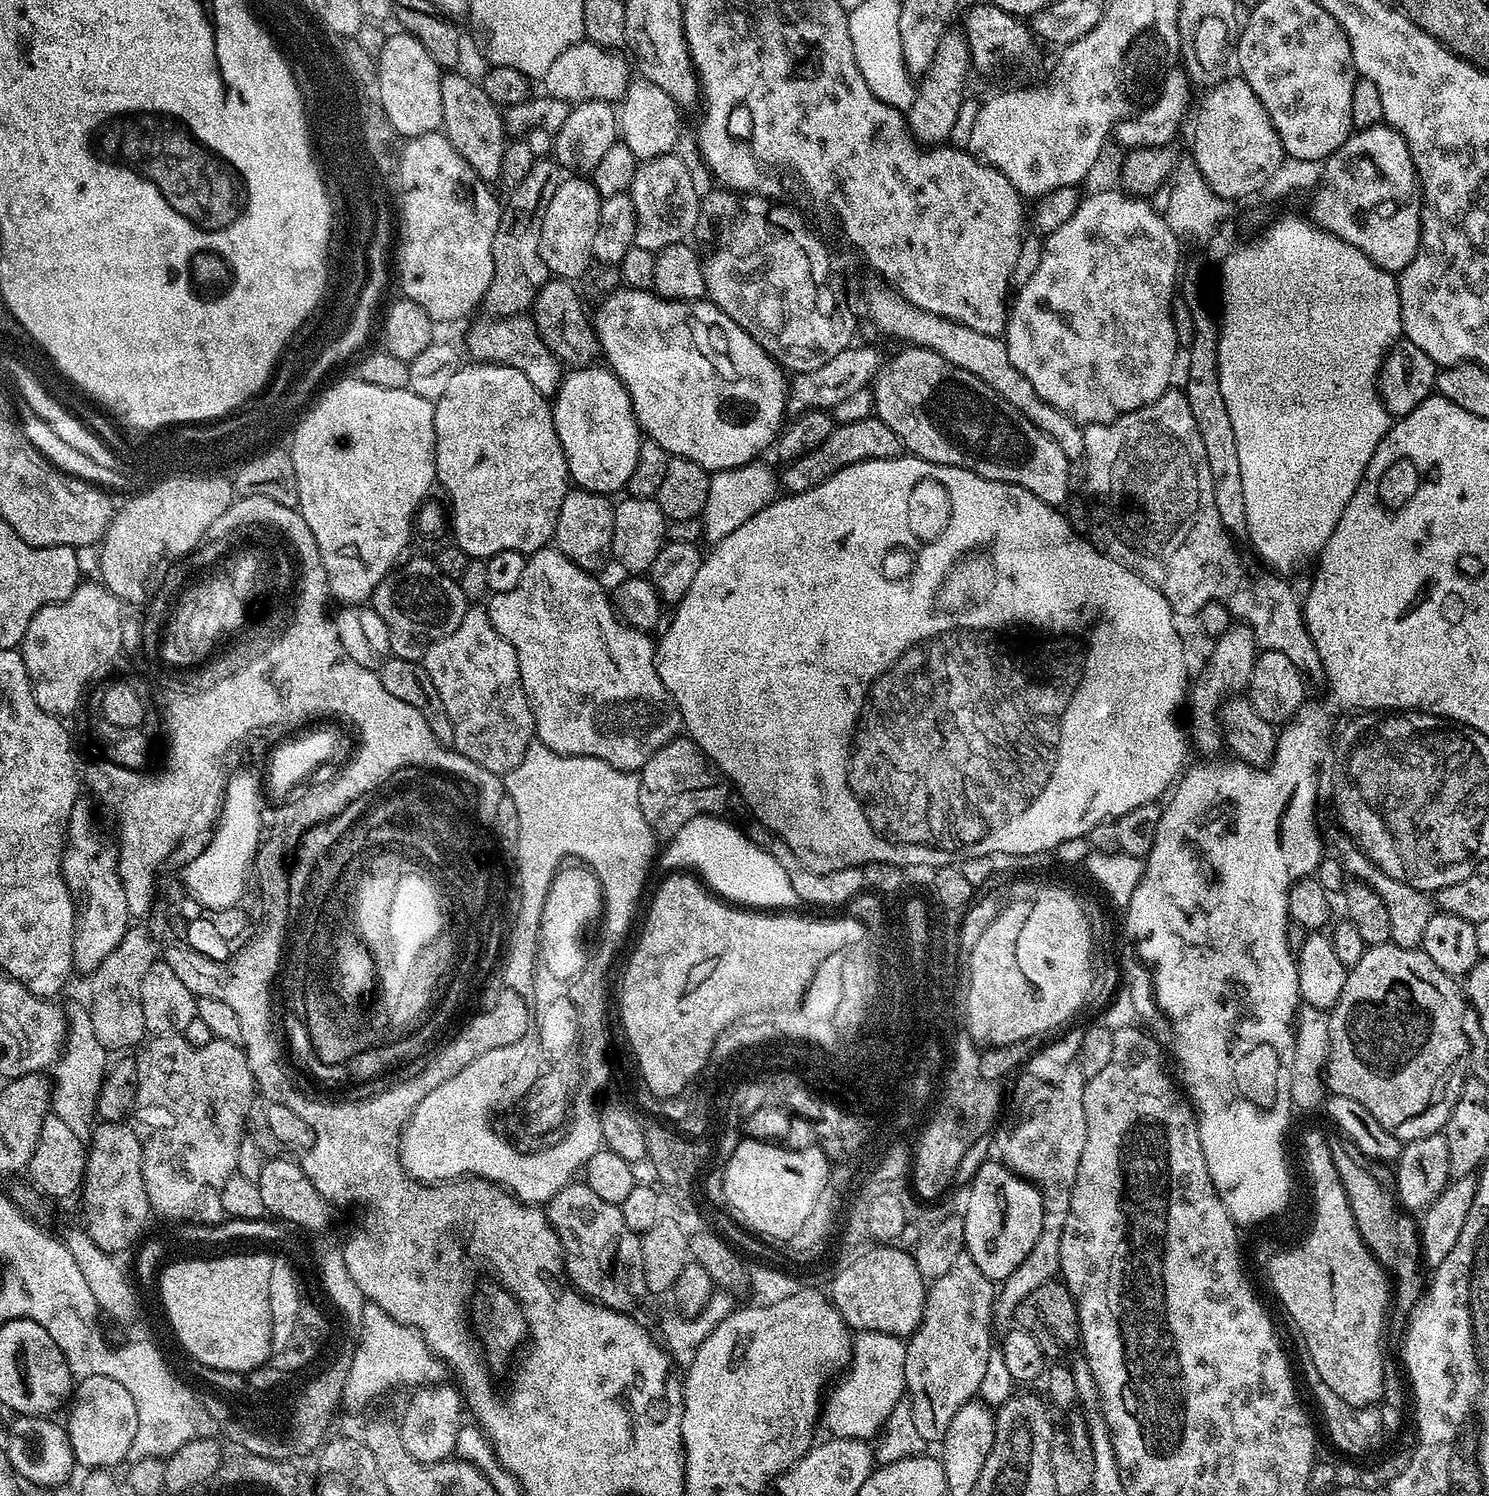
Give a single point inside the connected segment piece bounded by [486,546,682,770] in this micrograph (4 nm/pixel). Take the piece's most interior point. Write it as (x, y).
(591, 682)

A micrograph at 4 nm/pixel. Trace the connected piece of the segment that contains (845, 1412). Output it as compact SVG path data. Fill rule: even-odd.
M862 1332L855 1337L852 1359L848 1361L846 1371L839 1377L840 1385L827 1393L826 1403L822 1408L823 1427L825 1424L832 1431L829 1433L833 1437L845 1436L871 1441L872 1435L875 1437L885 1427L891 1412L906 1392L904 1371L907 1349L907 1343L901 1337L890 1334Z

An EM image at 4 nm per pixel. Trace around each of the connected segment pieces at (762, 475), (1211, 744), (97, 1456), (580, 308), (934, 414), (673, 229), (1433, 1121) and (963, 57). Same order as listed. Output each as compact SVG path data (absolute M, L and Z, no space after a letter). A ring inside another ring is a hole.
M754 459L740 467L718 471L709 477L706 506L700 515L703 539L713 544L726 534L733 533L738 526L748 521L758 511L773 503L780 492L777 477L770 475L769 468L761 459Z
M1233 623L1231 628L1228 628L1215 641L1216 644L1212 648L1212 653L1208 656L1208 665L1200 672L1200 677L1193 679L1190 684L1190 691L1186 697L1187 707L1192 707L1192 728L1190 724L1190 736L1194 741L1194 748L1200 752L1212 752L1208 754L1216 754L1220 744L1222 748L1222 725L1218 719L1220 705L1224 702L1226 694L1232 694L1235 688L1243 689L1249 681L1249 676L1255 667L1258 657L1257 643L1253 637L1253 630L1245 626L1243 623Z
M89 1376L73 1389L65 1430L75 1463L82 1468L114 1468L128 1458L137 1428L136 1408L124 1386L107 1376ZM71 1409L71 1410L70 1410Z
M550 278L539 290L532 307L532 319L539 336L555 356L569 367L591 367L601 355L600 342L595 325L582 304L583 299L573 283L559 278Z
M915 346L901 347L897 356L883 361L880 369L870 381L872 397L876 403L874 412L894 434L898 434L901 445L919 460L935 464L949 464L977 472L982 478L990 478L1007 484L1017 484L1030 494L1042 498L1042 502L1053 506L1063 505L1072 484L1073 465L1062 454L1062 446L1054 442L1034 422L1030 422L1006 398L1002 398L986 382L974 374L946 362L938 354Z
M676 154L645 160L634 174L630 189L633 210L636 215L635 245L657 253L666 246L689 239L700 220L700 197L692 172L676 157Z
M1391 942L1365 947L1360 961L1353 968L1348 969L1348 977L1342 986L1342 994L1335 1006L1330 1009L1328 1016L1330 1046L1328 1047L1326 1084L1331 1095L1349 1096L1362 1102L1362 1106L1366 1106L1366 1110L1370 1110L1370 1114L1374 1114L1374 1118L1378 1118L1379 1124L1385 1130L1390 1130L1390 1134L1394 1134L1394 1138L1398 1138L1402 1142L1426 1138L1430 1134L1441 1131L1444 1123L1450 1118L1450 1110L1454 1110L1454 1102L1458 1102L1458 1098L1462 1094L1465 1080L1470 1076L1468 1043L1466 1034L1462 1034L1462 1014L1466 1007L1466 996L1461 985L1459 988L1456 984L1459 983L1442 970L1438 970L1438 966L1434 966L1434 962L1430 962L1430 958L1422 950L1400 948Z
M949 30L938 42L932 64L923 73L916 89L916 97L906 109L908 131L921 145L940 146L956 128L960 120L960 107L964 104L964 83L968 80L968 67L973 67L972 51L968 48L968 37L960 30Z

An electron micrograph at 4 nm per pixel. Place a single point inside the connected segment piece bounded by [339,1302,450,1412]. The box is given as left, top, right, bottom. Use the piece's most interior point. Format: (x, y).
(385, 1352)

